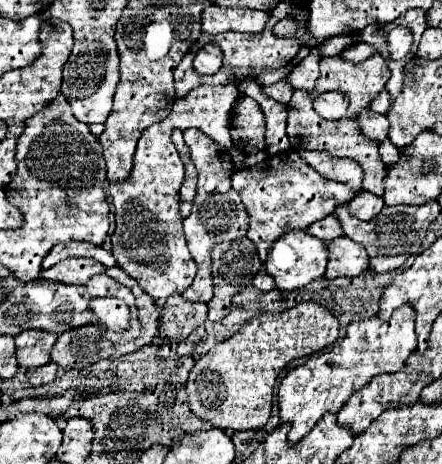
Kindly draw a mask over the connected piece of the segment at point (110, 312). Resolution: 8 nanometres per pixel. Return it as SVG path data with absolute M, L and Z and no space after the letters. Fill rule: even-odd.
M112 297L93 298L89 302L89 309L95 316L98 316L102 328L122 332L130 326L128 324L130 310L123 300Z

